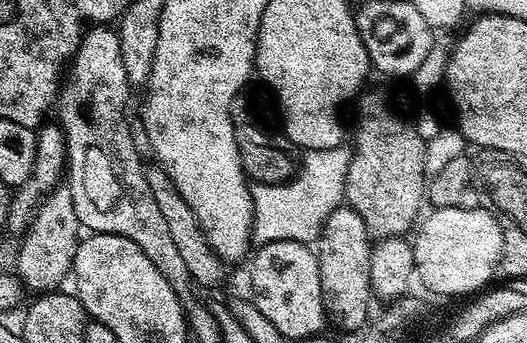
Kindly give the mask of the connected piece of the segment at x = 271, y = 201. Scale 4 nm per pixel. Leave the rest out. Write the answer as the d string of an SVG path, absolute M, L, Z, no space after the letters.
M343 143L331 149L307 149L301 154L300 168L285 185L254 185L250 198L254 201L255 238L317 242L332 211L343 204L346 176L354 158L354 150Z

